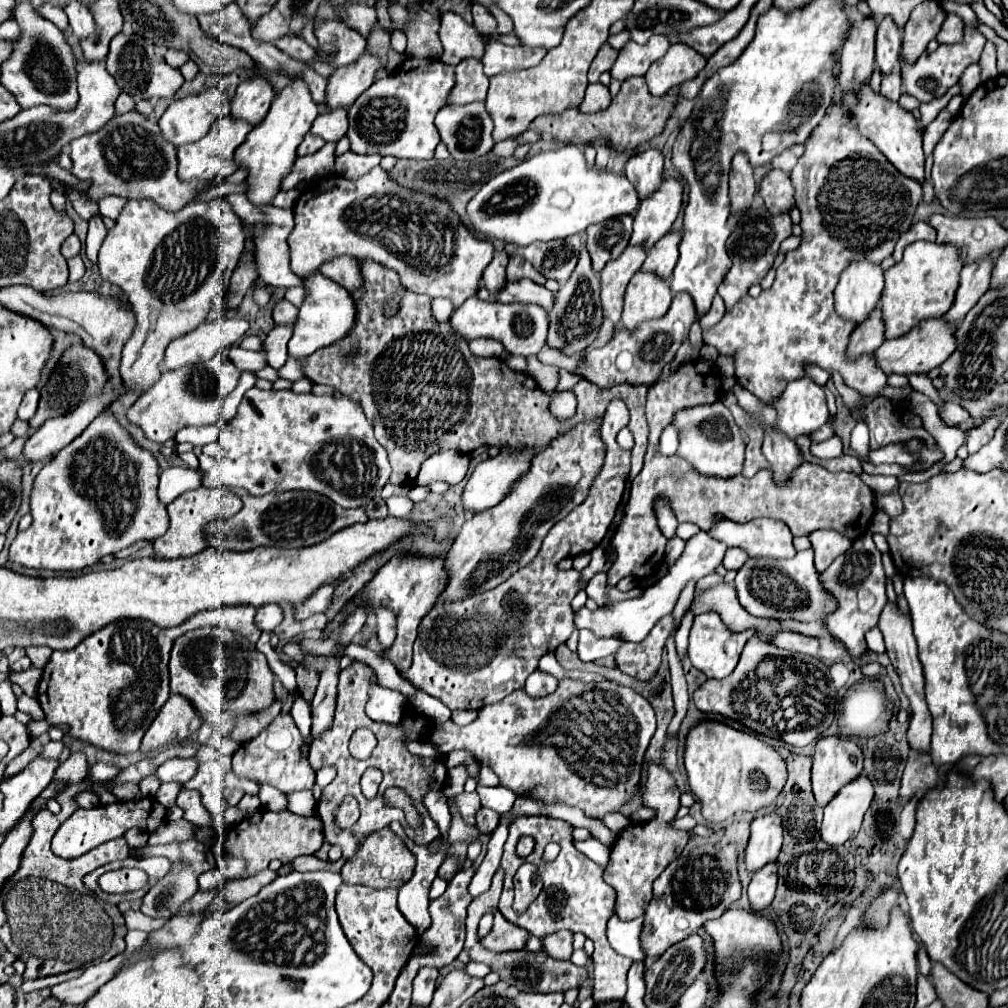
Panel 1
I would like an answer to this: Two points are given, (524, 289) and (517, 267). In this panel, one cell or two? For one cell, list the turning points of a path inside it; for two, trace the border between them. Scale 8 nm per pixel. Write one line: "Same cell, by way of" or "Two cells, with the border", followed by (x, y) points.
Two cells, with the border (507, 281), (514, 282), (526, 278), (531, 279), (532, 281), (534, 281), (534, 283), (538, 283), (538, 285), (544, 286)

